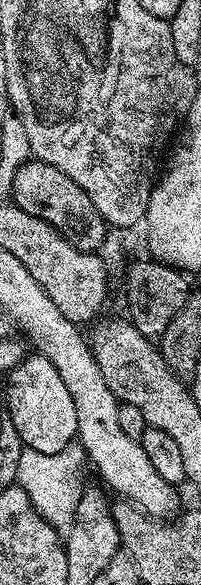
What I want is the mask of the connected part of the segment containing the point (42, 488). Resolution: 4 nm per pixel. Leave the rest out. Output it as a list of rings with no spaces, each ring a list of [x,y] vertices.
[[[78,443],[70,444],[56,454],[42,454],[31,448],[23,447],[17,466],[17,487],[25,490],[32,504],[41,516],[59,530],[68,530],[74,521],[75,508],[83,493],[80,470],[85,466],[85,452]]]

